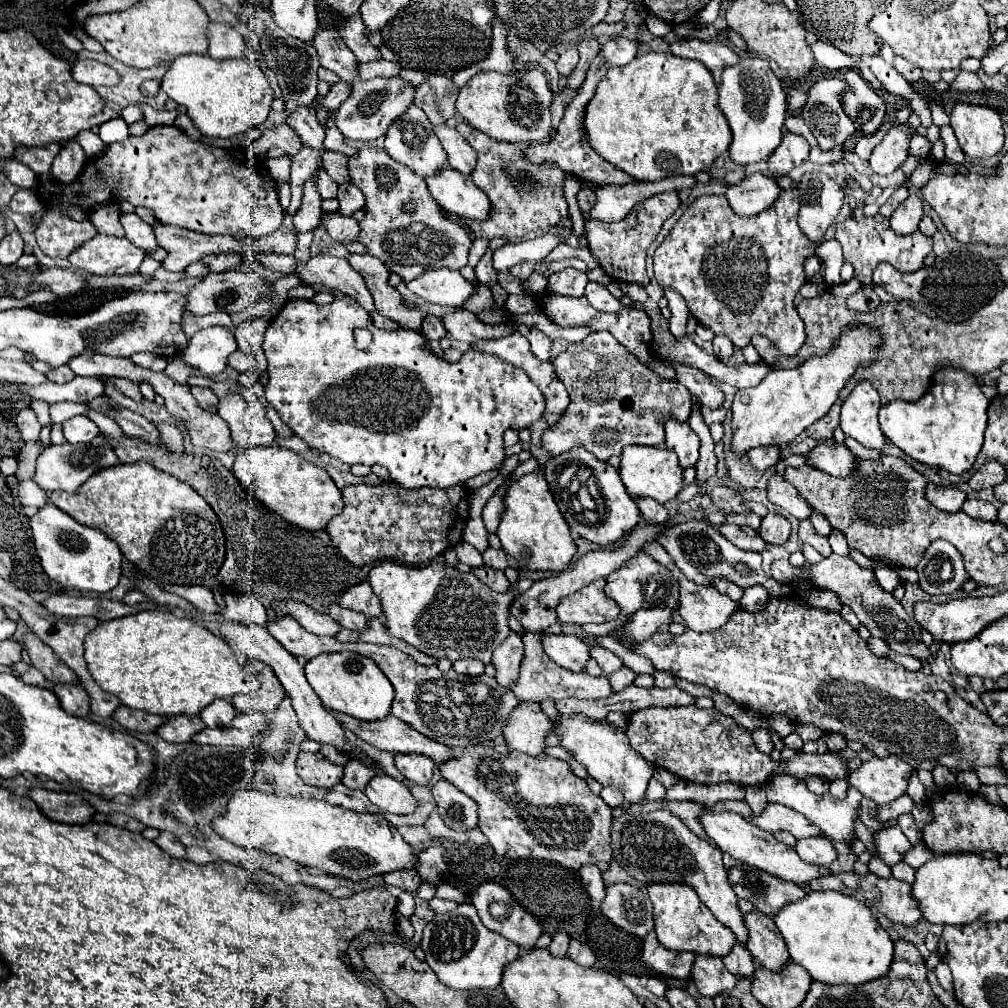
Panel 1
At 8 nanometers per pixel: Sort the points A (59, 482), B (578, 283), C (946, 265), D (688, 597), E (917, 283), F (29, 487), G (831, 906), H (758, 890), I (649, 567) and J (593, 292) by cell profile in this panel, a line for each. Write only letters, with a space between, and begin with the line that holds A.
A
B
C E
D
F
G
H
I
J

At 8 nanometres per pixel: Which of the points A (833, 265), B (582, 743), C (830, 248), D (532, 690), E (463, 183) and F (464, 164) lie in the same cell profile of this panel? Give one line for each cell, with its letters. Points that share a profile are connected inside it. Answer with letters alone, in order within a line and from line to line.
A C
B
D
E
F

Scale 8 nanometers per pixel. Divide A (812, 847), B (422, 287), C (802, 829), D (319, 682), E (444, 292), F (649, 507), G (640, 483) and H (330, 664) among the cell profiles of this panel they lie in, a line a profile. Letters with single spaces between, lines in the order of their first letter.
A
B E
C
D H
F
G

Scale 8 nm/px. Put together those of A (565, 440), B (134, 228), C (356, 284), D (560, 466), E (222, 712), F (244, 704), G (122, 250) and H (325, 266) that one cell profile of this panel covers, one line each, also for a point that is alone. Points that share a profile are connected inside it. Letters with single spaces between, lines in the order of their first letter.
A
B
C H
D
E
F
G

